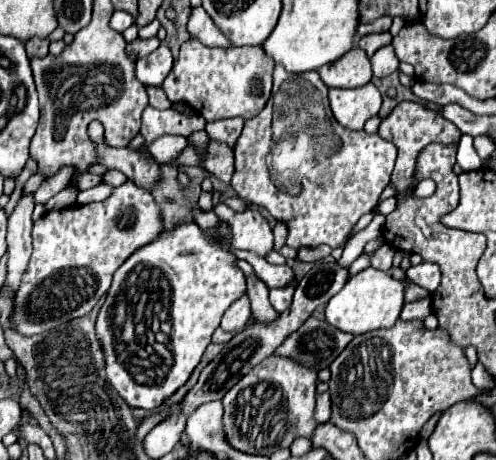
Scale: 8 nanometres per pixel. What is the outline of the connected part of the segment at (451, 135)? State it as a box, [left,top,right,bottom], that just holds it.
[379,100,461,192]

